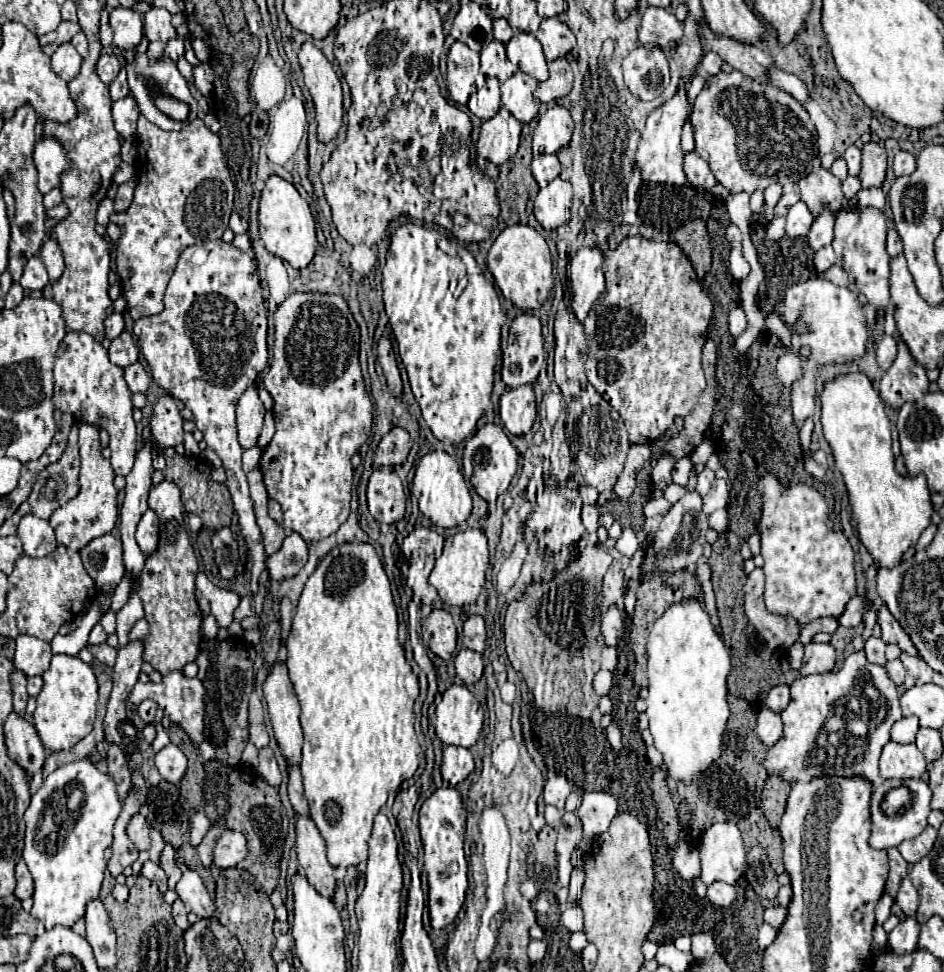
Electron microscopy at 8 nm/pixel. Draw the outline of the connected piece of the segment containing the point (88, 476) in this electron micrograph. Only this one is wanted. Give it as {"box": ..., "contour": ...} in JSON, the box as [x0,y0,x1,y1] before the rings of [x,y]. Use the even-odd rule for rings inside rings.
{"box":[50,422,118,550],"contour":[[[88,422],[80,424],[80,458],[82,466],[78,478],[80,486],[78,496],[68,500],[60,510],[56,510],[50,516],[50,526],[56,532],[58,544],[64,544],[72,550],[82,550],[90,540],[108,534],[118,520],[118,504],[116,504],[118,490],[114,488],[114,470],[110,466],[110,460],[102,456],[98,428]]]}

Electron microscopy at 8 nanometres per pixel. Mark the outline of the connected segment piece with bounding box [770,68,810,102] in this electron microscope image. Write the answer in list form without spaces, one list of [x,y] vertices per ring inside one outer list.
[[[772,68],[770,72],[770,82],[778,88],[782,88],[784,92],[788,92],[790,96],[794,96],[798,102],[808,102],[810,100],[810,90],[806,88],[806,84],[794,76],[794,74],[786,74],[778,68]]]

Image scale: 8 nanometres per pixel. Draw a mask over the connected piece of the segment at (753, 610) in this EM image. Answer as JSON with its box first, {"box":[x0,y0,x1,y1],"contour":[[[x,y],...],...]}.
{"box":[744,568,800,648],"contour":[[[756,568],[744,584],[746,616],[770,648],[790,648],[800,636],[800,624],[792,618],[770,614],[764,606],[762,592],[764,592],[764,572]]]}

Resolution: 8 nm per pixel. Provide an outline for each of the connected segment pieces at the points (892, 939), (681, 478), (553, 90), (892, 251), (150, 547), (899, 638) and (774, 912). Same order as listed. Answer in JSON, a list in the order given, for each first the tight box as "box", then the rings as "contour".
[{"box":[888,916,920,954],"contour":[[[906,916],[890,934],[888,934],[888,944],[896,954],[906,954],[912,952],[918,944],[918,930],[920,924],[916,916]]]},{"box":[672,458,692,488],"contour":[[[682,458],[682,460],[678,460],[678,462],[674,464],[674,470],[672,470],[672,480],[674,480],[678,486],[686,488],[686,486],[688,486],[690,468],[692,468],[692,462],[690,462],[690,458]]]},{"box":[534,58,572,102],"contour":[[[558,58],[548,62],[550,78],[546,82],[540,82],[534,96],[540,102],[552,102],[556,98],[566,96],[572,90],[572,68],[566,58]]]},{"box":[888,220,902,258],"contour":[[[888,220],[888,256],[894,258],[894,256],[900,256],[902,254],[902,242],[900,242],[900,236],[894,228],[894,222]]]},{"box":[136,510,160,556],"contour":[[[146,510],[136,528],[136,542],[146,556],[150,556],[150,552],[154,552],[154,548],[158,548],[158,532],[160,532],[160,524],[158,524],[156,512]]]},{"box":[878,606,918,656],"contour":[[[886,606],[878,612],[878,624],[882,628],[882,640],[886,644],[896,644],[902,652],[908,652],[910,656],[918,656],[918,650],[914,648],[910,636],[906,636],[906,630],[898,624],[898,620],[888,612]]]},{"box":[764,904,786,928],"contour":[[[774,904],[774,906],[766,908],[766,912],[764,912],[764,922],[772,924],[774,928],[780,928],[780,926],[784,924],[784,920],[786,920],[786,908],[784,908],[784,906]]]}]

